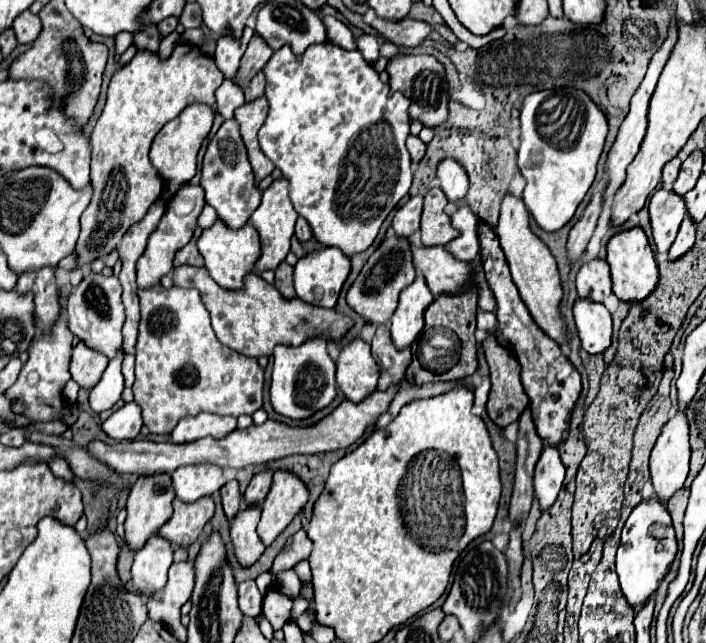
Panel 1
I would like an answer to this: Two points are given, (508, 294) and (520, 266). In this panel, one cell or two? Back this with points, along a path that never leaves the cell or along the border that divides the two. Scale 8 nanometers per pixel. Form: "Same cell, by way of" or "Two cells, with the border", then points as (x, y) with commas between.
Two cells, with the border (497, 235), (499, 244), (505, 253), (507, 264), (509, 264), (513, 282), (519, 289), (519, 294), (525, 306), (529, 309), (531, 316), (537, 322)

